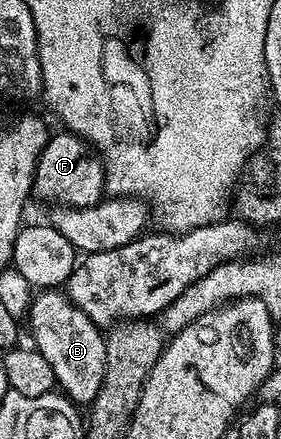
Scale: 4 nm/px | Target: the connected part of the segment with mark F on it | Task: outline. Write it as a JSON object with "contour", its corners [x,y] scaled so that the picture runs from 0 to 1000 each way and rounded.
{"contour":[[[217,296],[210,305],[189,305],[174,314],[128,371],[125,408],[114,421],[125,451],[174,453],[185,467],[221,472],[331,472],[377,444],[370,374],[313,319],[288,317],[281,308],[263,308],[253,298]]]}

